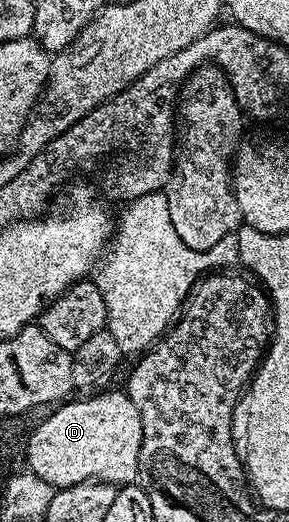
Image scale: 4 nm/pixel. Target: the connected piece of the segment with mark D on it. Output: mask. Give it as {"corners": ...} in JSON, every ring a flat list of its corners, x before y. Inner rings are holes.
{"corners":[[107,390,98,393,97,396,74,398,69,402,59,403,25,443,25,467,40,478,44,478,44,482,48,482,55,490,91,482,115,486,133,484,138,478,140,446,142,445,140,414,134,403,130,401,129,395,122,390]]}

